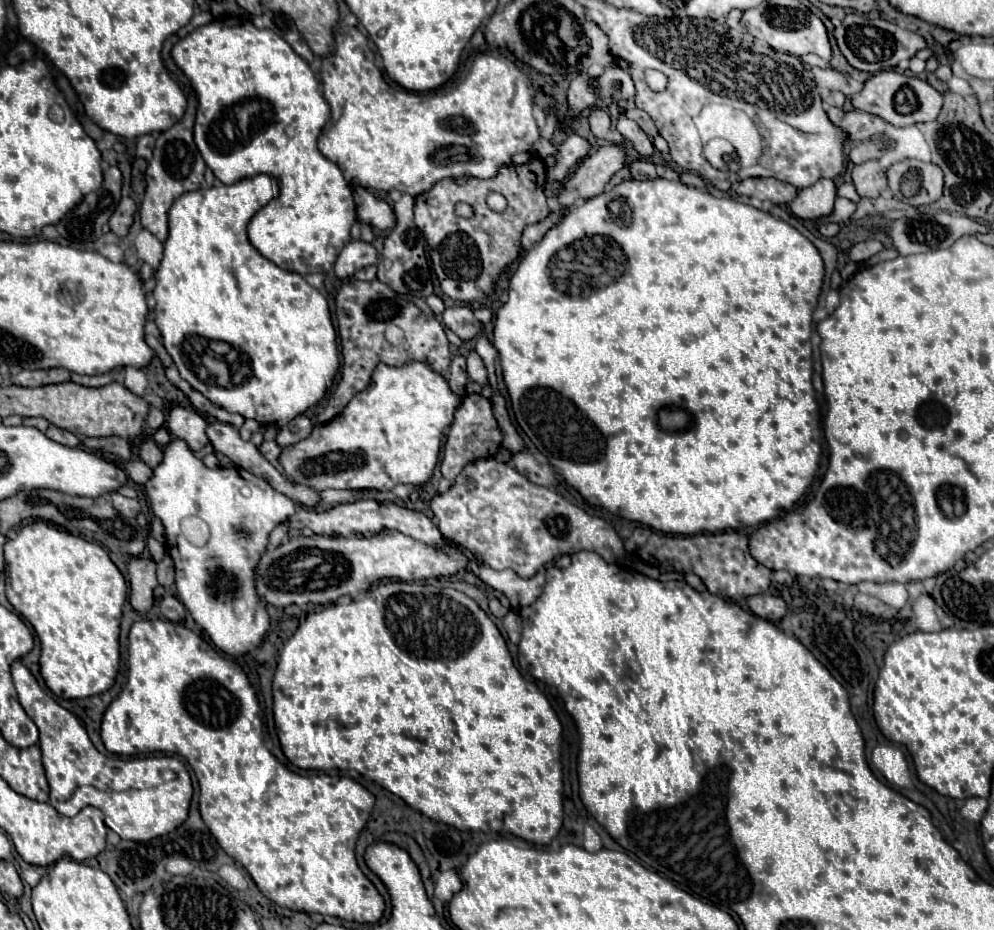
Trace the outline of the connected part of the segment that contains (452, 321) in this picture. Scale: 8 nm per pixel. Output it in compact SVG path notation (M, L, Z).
M453 306L443 312L443 324L461 340L471 340L481 332L481 324L475 320L467 306Z

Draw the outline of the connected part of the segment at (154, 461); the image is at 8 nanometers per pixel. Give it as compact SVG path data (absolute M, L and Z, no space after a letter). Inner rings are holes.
M147 440L147 442L143 442L143 446L141 446L141 450L139 450L139 458L141 458L149 468L155 468L155 466L159 466L161 460L163 460L163 450L161 450L161 446L157 446L153 440Z

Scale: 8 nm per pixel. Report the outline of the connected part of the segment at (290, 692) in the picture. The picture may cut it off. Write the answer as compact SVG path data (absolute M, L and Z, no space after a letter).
M387 582L369 590L369 594L347 606L333 604L311 612L297 632L285 644L273 678L275 728L287 760L303 770L353 768L381 784L391 794L403 798L411 808L431 820L441 820L457 830L505 830L531 844L547 846L563 824L563 772L561 772L561 722L547 696L531 682L525 682L515 668L507 644L493 620L475 600L453 588L435 588L407 582Z

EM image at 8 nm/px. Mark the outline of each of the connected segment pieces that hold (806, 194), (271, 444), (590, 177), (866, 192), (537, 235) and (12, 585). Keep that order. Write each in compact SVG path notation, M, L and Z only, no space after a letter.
M821 178L809 188L799 190L799 196L789 204L791 212L803 220L819 220L833 212L835 204L835 182L829 178Z
M263 440L263 444L259 446L259 450L261 450L261 454L263 454L269 462L277 464L277 460L279 460L279 456L281 456L281 446L279 446L275 440Z
M619 144L601 146L595 154L583 158L573 176L569 178L565 192L559 194L561 206L573 206L579 198L593 198L605 190L605 184L615 172L625 166L625 150Z
M867 160L853 168L853 184L859 196L877 198L887 188L885 168L877 160Z
M549 216L547 220L543 220L543 222L539 222L539 224L527 226L527 230L525 230L523 236L521 236L521 248L523 248L523 250L529 250L535 242L541 242L541 238L547 234L549 228L553 228L553 224L555 224L555 218Z
M35 520L33 524L27 524L19 530L19 534L13 538L13 540L7 540L7 544L3 546L4 559L5 559L5 575L6 575L6 597L13 608L25 616L31 626L35 628L39 640L41 640L41 658L39 658L39 666L41 666L41 674L45 678L45 684L49 686L49 690L59 696L59 698L89 698L89 696L97 696L97 694L103 694L107 692L113 684L115 684L115 676L119 672L119 624L121 624L121 616L123 616L123 604L125 604L125 598L127 598L127 584L125 584L125 578L123 574L119 572L119 568L111 562L109 554L95 542L89 542L81 536L73 536L53 524L47 524L43 520Z

